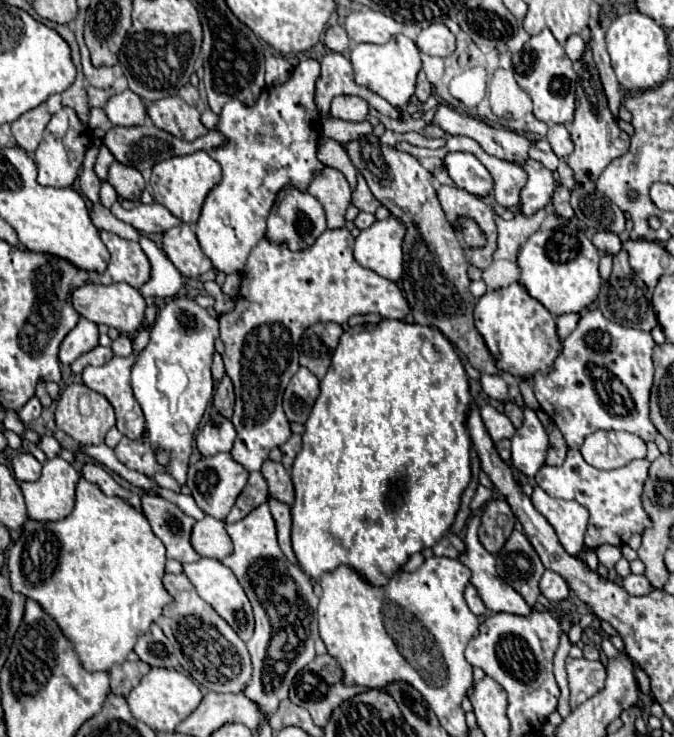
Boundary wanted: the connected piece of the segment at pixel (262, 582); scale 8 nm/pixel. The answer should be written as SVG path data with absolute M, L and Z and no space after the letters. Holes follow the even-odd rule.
M267 502L251 510L241 522L229 524L227 534L233 540L233 554L227 556L223 564L233 570L239 584L247 592L247 598L251 600L255 612L255 634L247 642L247 650L251 654L253 664L253 676L243 694L251 702L255 702L259 710L265 714L265 720L269 720L277 712L279 702L287 698L287 690L295 674L315 658L315 640L319 638L319 598L309 576L303 574L299 568L291 566L285 554L281 552L277 544L275 520ZM277 608L279 612L283 610L283 614L279 614Z

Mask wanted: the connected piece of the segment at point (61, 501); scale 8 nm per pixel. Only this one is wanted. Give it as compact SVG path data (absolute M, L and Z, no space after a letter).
M53 458L43 464L41 478L35 482L21 482L21 490L25 494L25 504L31 520L63 520L71 514L75 504L75 484L79 480L79 472L63 458Z

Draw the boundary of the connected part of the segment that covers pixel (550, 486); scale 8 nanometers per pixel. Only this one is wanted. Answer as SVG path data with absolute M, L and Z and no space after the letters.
M567 450L567 458L563 466L543 466L535 474L535 482L553 498L575 500L589 512L589 524L585 532L585 546L595 550L603 544L623 546L633 534L643 534L653 526L651 516L645 512L641 504L641 494L645 480L649 478L649 460L633 460L617 470L597 470L589 466L579 450Z

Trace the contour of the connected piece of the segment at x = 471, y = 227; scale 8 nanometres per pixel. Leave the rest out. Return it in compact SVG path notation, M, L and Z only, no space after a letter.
M461 218L461 222L459 222L459 232L461 232L463 242L465 242L467 246L471 246L471 248L479 248L479 246L485 244L483 234L481 234L481 230L477 230L477 226L475 226L473 220Z

